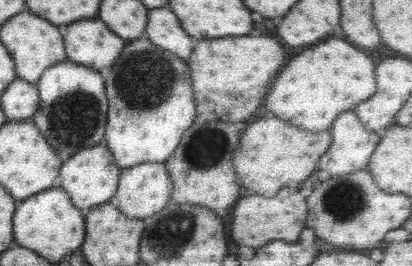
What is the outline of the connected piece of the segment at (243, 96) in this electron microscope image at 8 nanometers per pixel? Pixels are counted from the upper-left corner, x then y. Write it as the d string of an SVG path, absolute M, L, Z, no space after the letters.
M268 36L204 39L194 47L187 60L187 65L190 69L197 115L206 116L208 121L242 122L250 118L262 106L272 78L276 78L278 70L282 70L282 66L284 66L284 48L280 42L276 42L274 38L268 38Z

